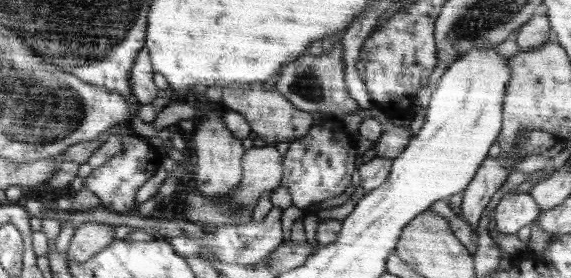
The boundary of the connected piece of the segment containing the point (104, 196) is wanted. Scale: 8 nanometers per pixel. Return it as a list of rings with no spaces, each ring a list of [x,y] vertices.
[[[134,115],[129,121],[119,123],[110,132],[112,132],[111,135],[120,137],[124,145],[122,152],[110,158],[102,166],[93,169],[91,174],[83,179],[83,187],[101,199],[100,207],[120,214],[131,213],[136,209],[136,192],[162,166],[162,157],[159,156],[159,150],[156,147],[148,146],[136,133]]]

